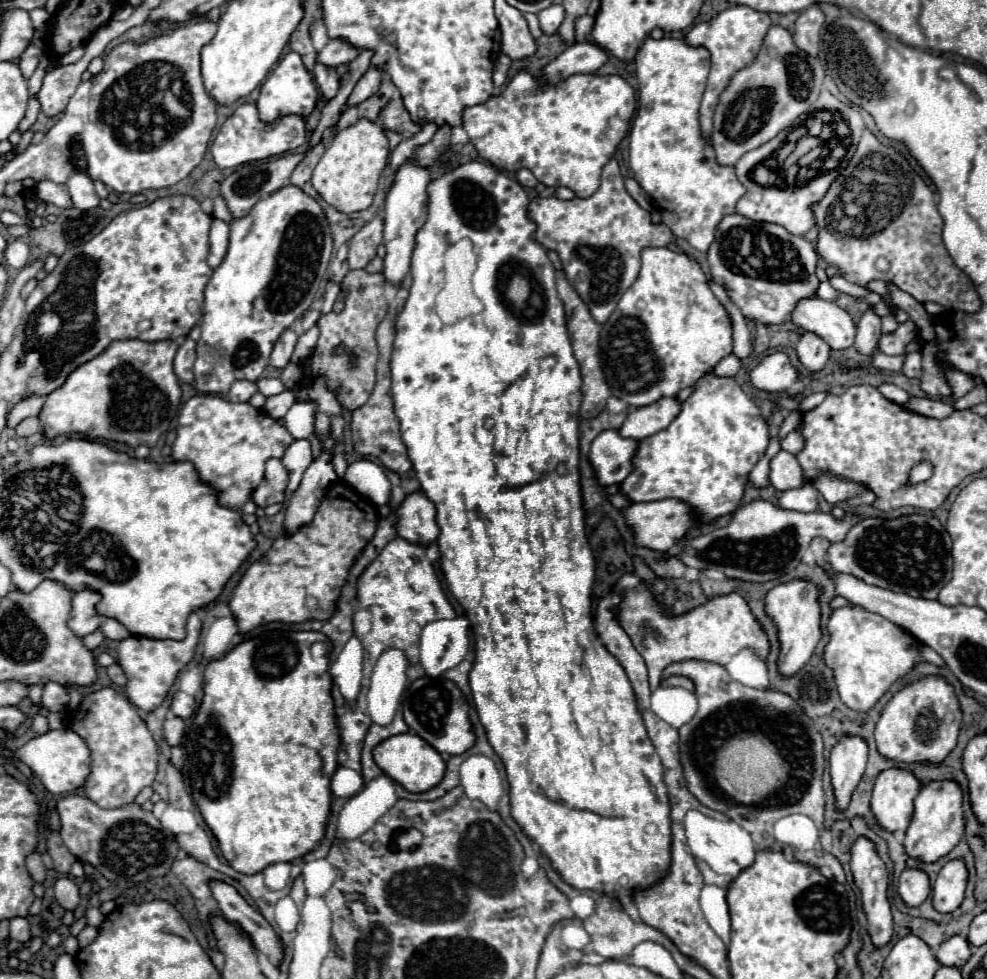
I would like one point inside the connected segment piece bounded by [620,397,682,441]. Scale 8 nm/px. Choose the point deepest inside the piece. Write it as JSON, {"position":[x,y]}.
{"position":[641,423]}

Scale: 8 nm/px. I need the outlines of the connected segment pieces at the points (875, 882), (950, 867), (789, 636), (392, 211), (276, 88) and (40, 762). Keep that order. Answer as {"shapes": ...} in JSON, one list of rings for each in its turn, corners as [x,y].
{"shapes":[[[[860,835],[854,845],[852,845],[852,873],[854,873],[854,883],[862,891],[862,905],[868,917],[868,931],[872,935],[872,941],[876,947],[882,947],[890,941],[892,937],[892,911],[890,911],[890,901],[888,901],[888,869],[882,857],[876,851],[876,843],[870,841],[868,837]]],[[[952,859],[948,861],[934,885],[932,885],[932,903],[934,909],[938,909],[940,913],[952,913],[964,899],[966,893],[966,885],[968,885],[968,867],[962,859]]],[[[792,579],[788,583],[776,585],[768,591],[766,595],[766,611],[778,625],[778,637],[780,637],[780,659],[778,659],[778,669],[784,675],[798,673],[812,657],[822,631],[822,611],[820,611],[820,589],[816,583],[808,579]]],[[[406,159],[400,169],[394,175],[394,183],[388,189],[386,205],[382,209],[384,219],[384,245],[386,245],[386,257],[384,257],[384,277],[392,285],[400,285],[410,271],[410,257],[414,253],[414,233],[422,229],[422,221],[426,221],[426,185],[432,181],[432,167],[422,169],[420,165],[414,165],[414,161]]],[[[290,51],[288,55],[284,55],[280,59],[280,63],[276,65],[276,69],[270,73],[268,81],[264,81],[256,105],[258,105],[262,121],[274,121],[280,115],[292,115],[292,113],[306,117],[314,109],[316,101],[318,101],[318,89],[314,85],[312,77],[310,77],[310,73],[302,65],[300,55],[294,53],[294,51]]],[[[70,727],[48,731],[44,735],[30,739],[24,747],[16,751],[16,755],[34,771],[34,775],[42,781],[42,785],[54,795],[66,795],[76,791],[78,787],[84,785],[90,773],[90,749]]]]}

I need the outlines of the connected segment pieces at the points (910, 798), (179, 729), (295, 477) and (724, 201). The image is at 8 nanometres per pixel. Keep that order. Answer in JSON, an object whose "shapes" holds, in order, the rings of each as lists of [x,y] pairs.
{"shapes":[[[[886,769],[876,777],[872,791],[872,811],[878,823],[896,833],[906,831],[914,813],[914,797],[920,791],[920,781],[912,771]]],[[[170,717],[164,721],[164,739],[170,747],[180,745],[182,735],[184,735],[184,721],[180,717]]],[[[296,439],[292,441],[292,445],[286,449],[282,463],[290,473],[290,483],[288,483],[288,491],[296,491],[302,473],[306,471],[306,467],[312,463],[312,447],[308,439]]],[[[662,37],[646,39],[636,55],[636,79],[638,82],[638,113],[629,131],[629,166],[634,179],[658,205],[662,221],[672,229],[676,237],[686,239],[698,251],[708,251],[714,241],[714,233],[728,213],[736,211],[736,203],[746,195],[744,185],[738,181],[734,167],[718,165],[710,137],[704,137],[700,129],[700,101],[706,89],[710,71],[710,53],[704,47],[690,47],[684,39]]]]}

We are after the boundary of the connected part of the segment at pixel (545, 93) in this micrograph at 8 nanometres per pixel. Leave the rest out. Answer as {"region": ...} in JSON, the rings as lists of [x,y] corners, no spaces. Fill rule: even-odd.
{"region":[[[520,71],[502,95],[468,107],[462,127],[480,157],[508,173],[526,167],[548,187],[564,185],[578,197],[590,197],[600,185],[602,167],[614,157],[630,129],[636,95],[618,75],[572,77],[548,87],[544,81]]]}

